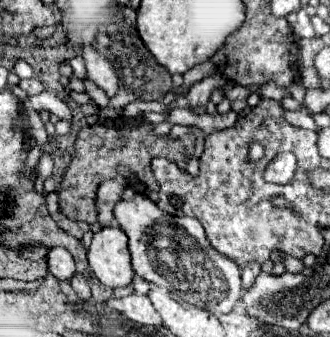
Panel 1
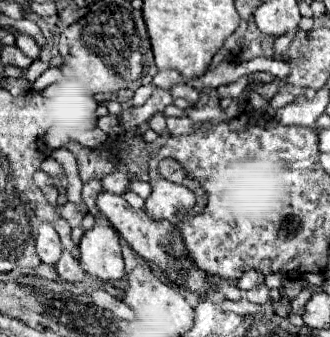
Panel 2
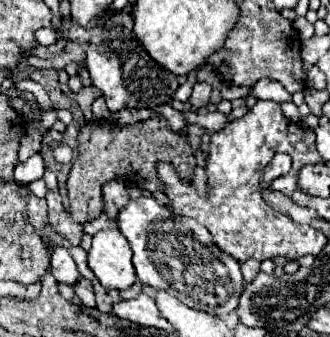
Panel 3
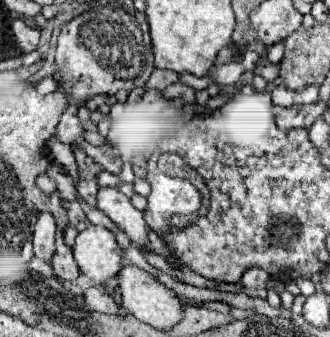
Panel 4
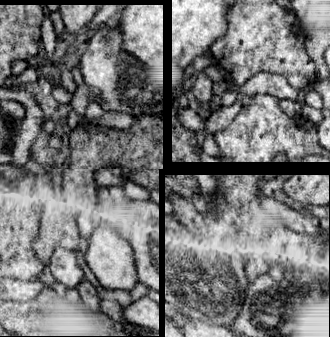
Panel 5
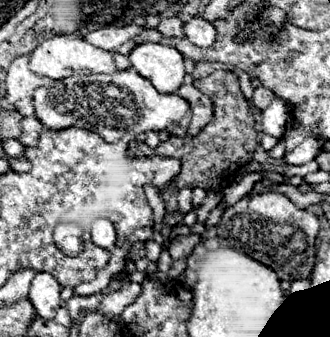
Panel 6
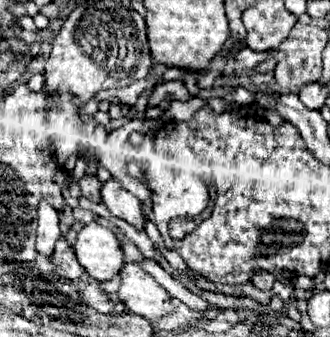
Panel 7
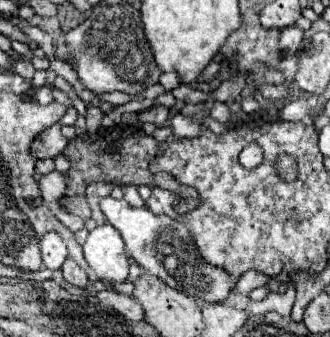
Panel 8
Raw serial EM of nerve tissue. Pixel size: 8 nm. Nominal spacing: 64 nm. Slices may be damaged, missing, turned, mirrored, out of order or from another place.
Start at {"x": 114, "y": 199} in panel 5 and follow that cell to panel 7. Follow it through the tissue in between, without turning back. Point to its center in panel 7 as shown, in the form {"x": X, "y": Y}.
{"x": 90, "y": 186}

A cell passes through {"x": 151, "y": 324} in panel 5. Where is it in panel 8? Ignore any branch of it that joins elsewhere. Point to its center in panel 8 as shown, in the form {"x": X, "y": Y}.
{"x": 125, "y": 305}

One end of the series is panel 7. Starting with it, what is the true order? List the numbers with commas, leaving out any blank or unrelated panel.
7, 4, 2, 8, 6, 1, 3, 5

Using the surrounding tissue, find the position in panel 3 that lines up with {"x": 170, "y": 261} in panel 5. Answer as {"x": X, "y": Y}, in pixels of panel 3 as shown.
{"x": 167, "y": 256}

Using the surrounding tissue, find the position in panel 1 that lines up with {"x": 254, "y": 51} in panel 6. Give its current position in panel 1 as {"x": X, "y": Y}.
{"x": 24, "y": 211}

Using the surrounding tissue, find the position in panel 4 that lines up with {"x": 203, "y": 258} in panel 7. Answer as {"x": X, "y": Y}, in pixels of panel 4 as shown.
{"x": 198, "y": 258}

